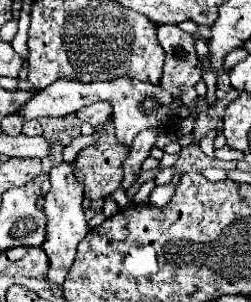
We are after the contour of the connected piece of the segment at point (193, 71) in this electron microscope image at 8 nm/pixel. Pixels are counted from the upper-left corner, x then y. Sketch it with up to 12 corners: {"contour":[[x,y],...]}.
{"contour":[[160,24],[160,86],[196,112],[200,64],[194,38]]}

